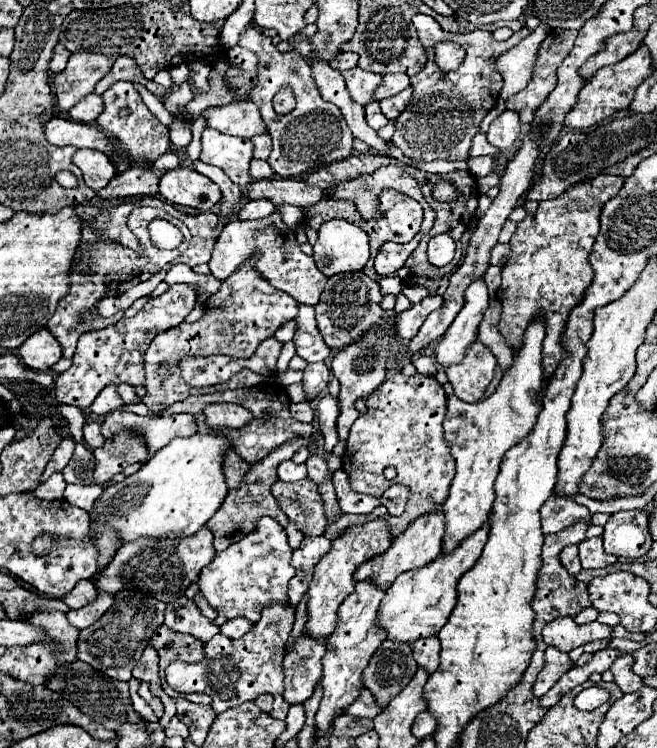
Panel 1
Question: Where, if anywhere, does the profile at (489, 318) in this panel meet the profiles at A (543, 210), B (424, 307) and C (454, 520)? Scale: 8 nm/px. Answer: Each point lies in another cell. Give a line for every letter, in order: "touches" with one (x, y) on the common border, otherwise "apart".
A: touches (499, 326)
B: apart
C: touches (510, 363)

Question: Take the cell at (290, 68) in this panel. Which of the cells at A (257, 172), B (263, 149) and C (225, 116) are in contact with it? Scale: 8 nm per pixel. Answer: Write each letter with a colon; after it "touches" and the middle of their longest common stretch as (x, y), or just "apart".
A: touches (272, 167)
B: touches (272, 145)
C: touches (259, 113)

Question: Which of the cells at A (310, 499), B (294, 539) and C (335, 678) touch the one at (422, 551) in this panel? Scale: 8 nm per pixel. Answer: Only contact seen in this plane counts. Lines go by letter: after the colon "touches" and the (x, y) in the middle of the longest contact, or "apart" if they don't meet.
A: apart
B: apart
C: touches (373, 581)

